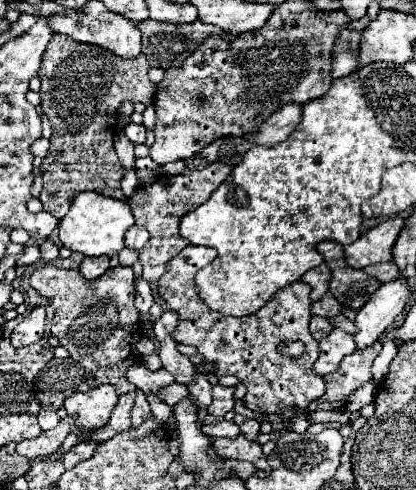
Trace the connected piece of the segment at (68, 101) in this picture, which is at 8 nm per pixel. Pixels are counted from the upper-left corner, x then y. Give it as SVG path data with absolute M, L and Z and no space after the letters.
M55 34L45 50L43 56L43 64L39 68L39 78L41 78L41 110L45 112L45 116L49 118L51 126L53 126L53 136L49 138L51 148L45 156L45 160L49 160L49 168L43 172L43 190L39 200L43 202L45 212L53 214L57 220L61 220L69 208L71 202L75 200L75 196L79 192L97 192L109 198L117 198L123 200L123 192L121 192L121 178L125 174L123 166L117 160L115 148L113 148L113 138L100 138L99 132L111 130L115 126L115 112L121 106L121 102L131 100L131 102L143 102L145 106L149 106L153 102L153 92L155 92L155 84L151 84L149 80L149 62L145 58L145 54L139 54L137 58L119 58L117 54L109 52L107 48L95 46L95 44L83 44L83 42L75 42L73 38L65 36L65 34Z

